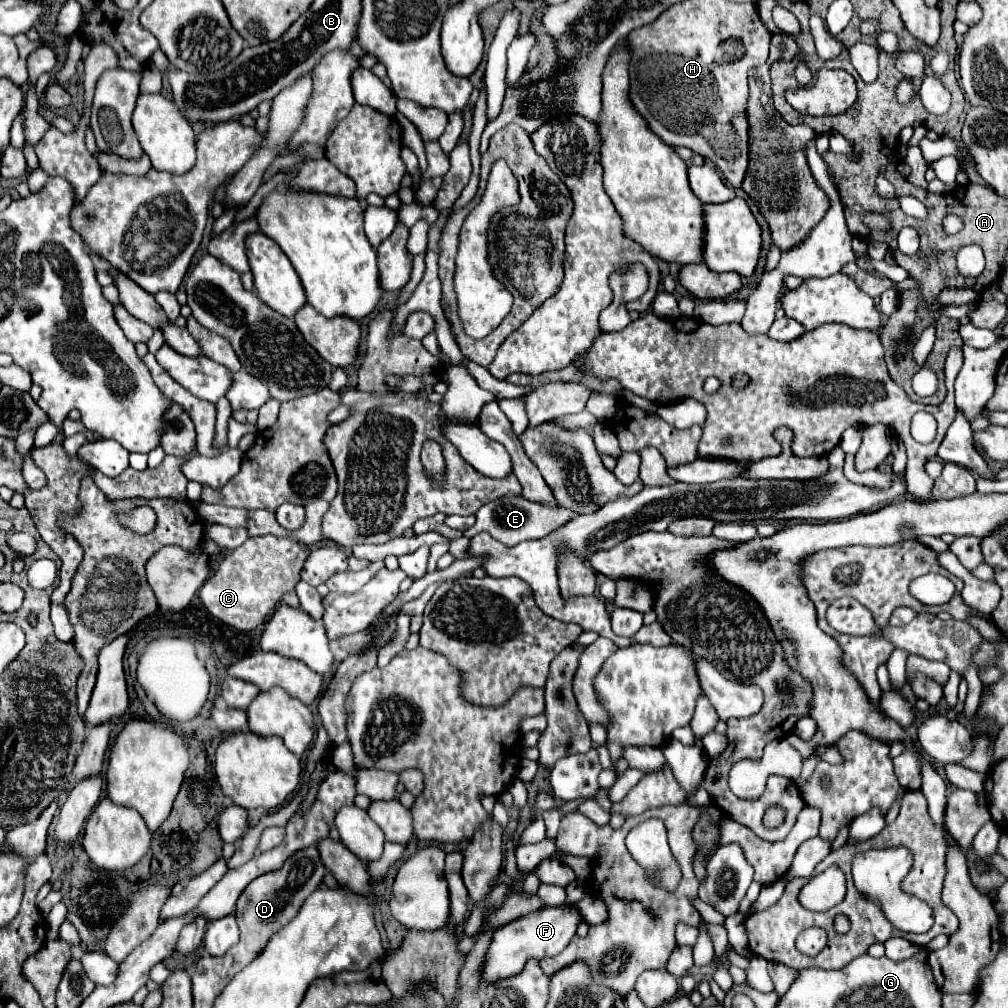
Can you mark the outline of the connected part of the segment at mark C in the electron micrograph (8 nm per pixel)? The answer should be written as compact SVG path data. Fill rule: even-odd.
M274 535L250 537L238 549L224 553L214 573L202 585L200 599L222 623L238 631L254 631L282 603L282 597L294 591L308 553L308 547L292 539L280 539Z

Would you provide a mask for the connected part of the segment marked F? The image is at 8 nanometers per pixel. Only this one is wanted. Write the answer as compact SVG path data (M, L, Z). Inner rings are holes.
M546 905L538 911L532 911L524 917L518 917L506 925L502 925L492 939L492 947L488 949L488 963L484 963L484 985L494 983L494 979L506 979L518 975L524 969L528 959L542 959L558 955L570 939L576 935L576 927L582 923L582 915L574 905Z

